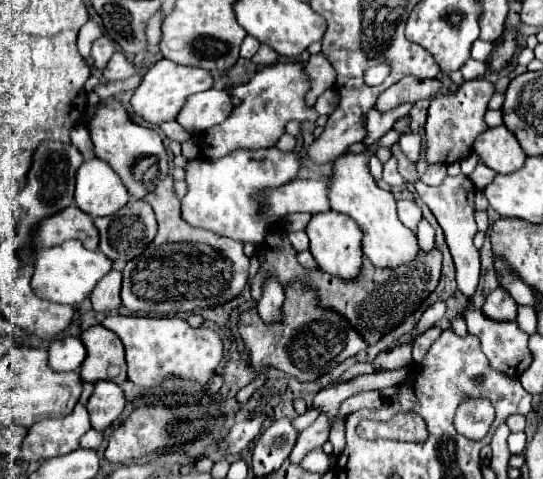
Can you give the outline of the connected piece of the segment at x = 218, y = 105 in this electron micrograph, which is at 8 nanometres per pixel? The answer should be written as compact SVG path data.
M210 88L206 92L198 92L198 94L190 96L176 120L190 134L196 136L198 132L204 132L204 130L224 122L232 110L234 110L232 96L226 90Z

